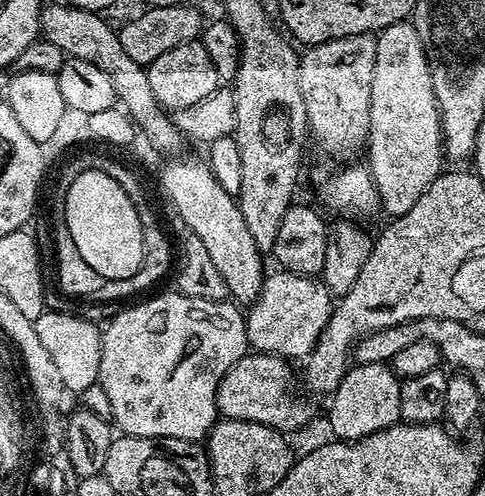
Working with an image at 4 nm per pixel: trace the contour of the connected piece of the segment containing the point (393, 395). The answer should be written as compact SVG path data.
M363 363L350 366L345 372L343 381L331 393L333 404L329 407L329 427L333 430L332 438L337 441L352 441L362 439L371 433L379 433L388 427L394 427L402 422L401 410L399 409L399 393L401 392L402 380L389 363Z

